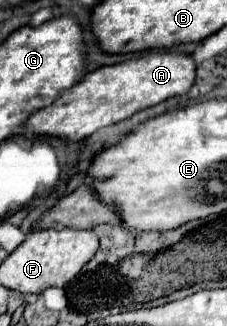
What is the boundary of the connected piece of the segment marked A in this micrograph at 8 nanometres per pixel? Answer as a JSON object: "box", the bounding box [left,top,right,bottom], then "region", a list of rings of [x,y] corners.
{"box":[23,53,195,141],"region":[[[147,53],[135,59],[127,59],[117,65],[107,65],[87,73],[75,87],[61,91],[59,99],[43,111],[35,111],[27,123],[23,123],[25,137],[57,137],[63,141],[79,141],[93,135],[97,129],[119,123],[133,113],[153,107],[173,95],[183,95],[195,83],[195,63],[189,55],[177,53]]]}

